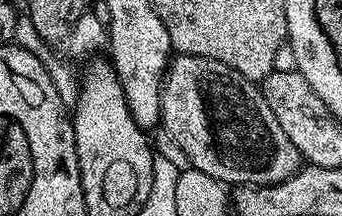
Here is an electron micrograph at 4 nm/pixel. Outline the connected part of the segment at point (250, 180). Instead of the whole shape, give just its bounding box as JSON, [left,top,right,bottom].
[160,55,304,185]

